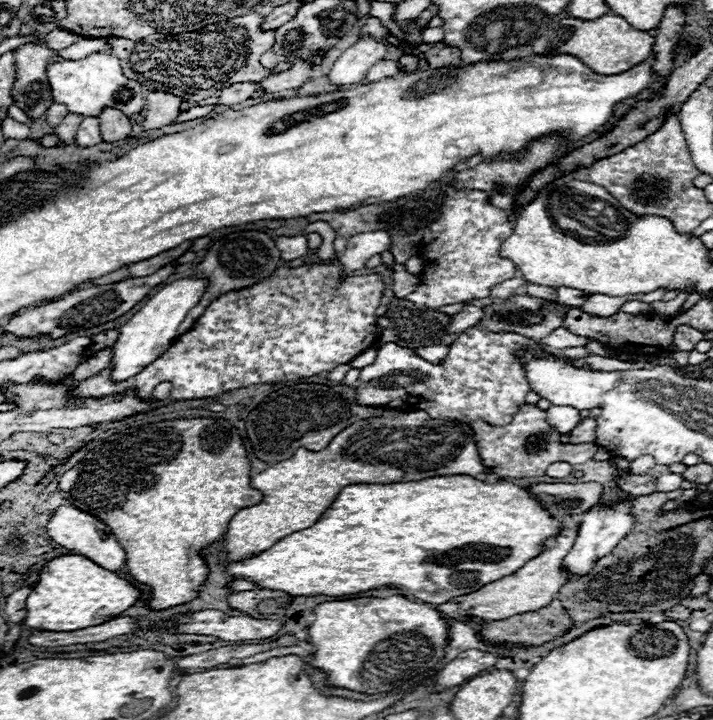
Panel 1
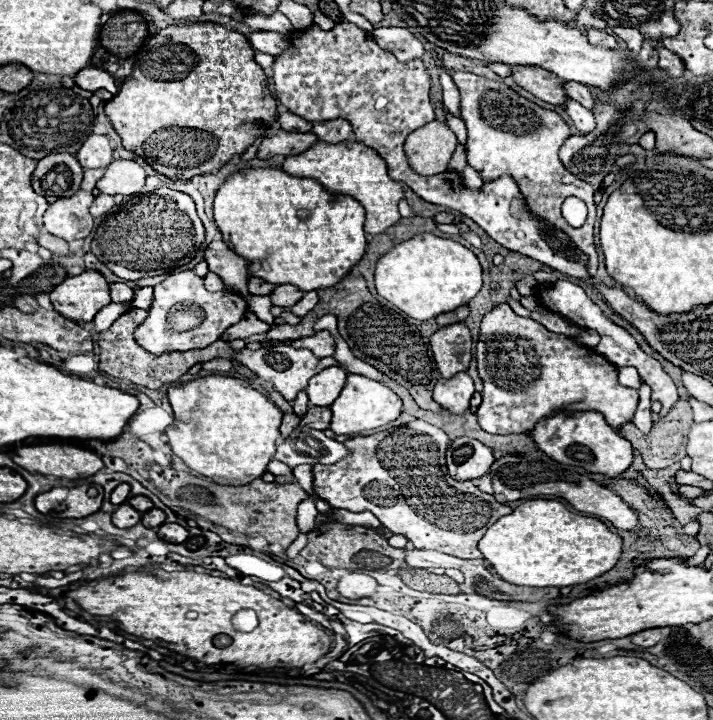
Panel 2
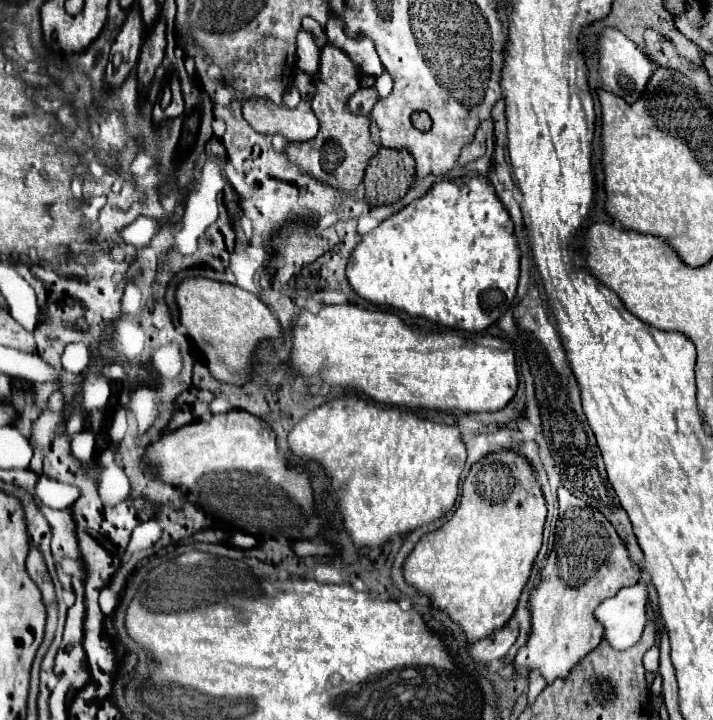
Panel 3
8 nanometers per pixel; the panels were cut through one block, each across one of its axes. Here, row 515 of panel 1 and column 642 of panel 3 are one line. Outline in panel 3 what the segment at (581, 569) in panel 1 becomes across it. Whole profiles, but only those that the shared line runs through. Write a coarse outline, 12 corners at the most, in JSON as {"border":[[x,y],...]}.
{"border":[[646,584],[622,588],[596,608],[604,640],[632,648],[646,626]]}

